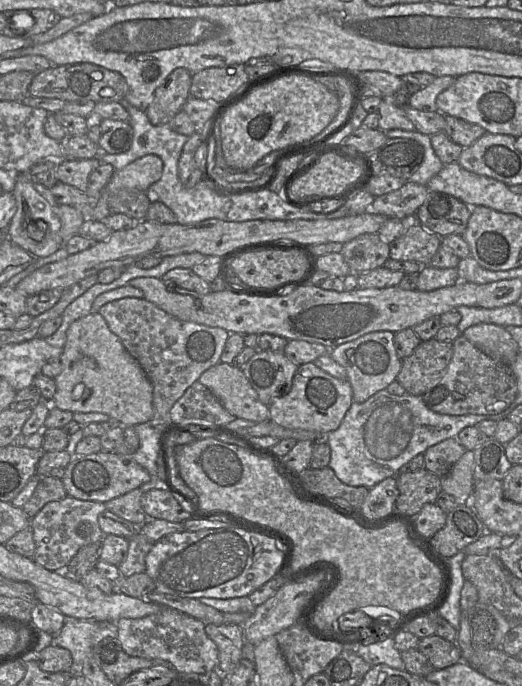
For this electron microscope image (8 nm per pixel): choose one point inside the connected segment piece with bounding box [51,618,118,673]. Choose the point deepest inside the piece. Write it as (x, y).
(78, 636)

